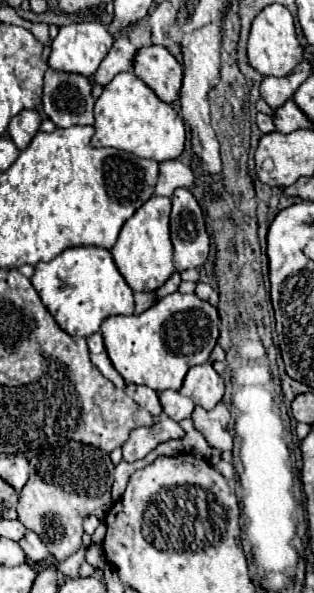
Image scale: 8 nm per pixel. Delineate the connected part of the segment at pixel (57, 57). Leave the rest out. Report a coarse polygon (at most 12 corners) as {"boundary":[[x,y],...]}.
{"boundary":[[100,22],[62,26],[50,68],[90,76],[114,38]]}

